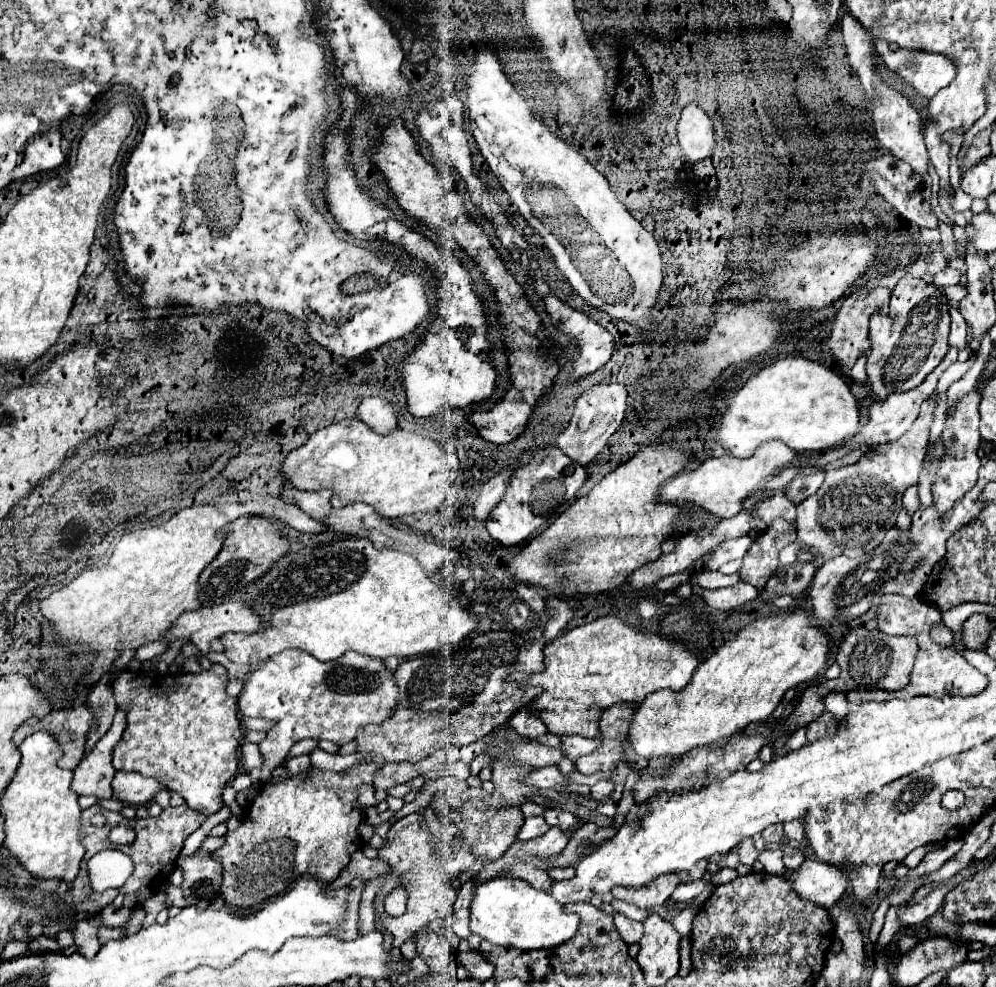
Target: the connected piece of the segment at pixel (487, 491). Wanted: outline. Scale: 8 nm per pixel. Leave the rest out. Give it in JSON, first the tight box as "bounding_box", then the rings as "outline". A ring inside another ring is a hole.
{"bounding_box":[473,469,511,521],"outline":[[[505,469],[503,473],[491,477],[491,479],[481,487],[481,491],[479,491],[479,495],[477,495],[475,503],[473,503],[473,517],[475,517],[477,521],[483,521],[483,519],[489,515],[489,509],[491,509],[497,501],[501,501],[503,493],[505,493],[505,485],[507,485],[507,481],[509,481],[509,473],[511,473],[511,471]]]}

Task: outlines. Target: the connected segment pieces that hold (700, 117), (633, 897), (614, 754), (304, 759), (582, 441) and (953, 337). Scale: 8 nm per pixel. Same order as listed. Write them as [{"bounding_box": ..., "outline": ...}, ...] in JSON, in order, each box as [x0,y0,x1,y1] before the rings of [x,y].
[{"bounding_box":[679,105,715,163],"outline":[[[687,105],[679,119],[679,143],[691,163],[711,157],[715,147],[713,125],[707,113],[697,105]]]},{"bounding_box":[611,873,679,907],"outline":[[[667,873],[657,877],[657,881],[653,881],[651,885],[633,889],[633,887],[613,887],[611,893],[617,899],[625,899],[629,903],[635,903],[639,907],[657,907],[663,905],[671,893],[675,891],[675,887],[679,885],[679,877],[675,873]]]},{"bounding_box":[575,703,635,775],"outline":[[[621,703],[621,705],[611,705],[609,709],[603,711],[599,719],[599,739],[601,745],[575,761],[575,769],[583,775],[593,775],[593,773],[611,773],[617,765],[617,761],[623,759],[623,741],[627,739],[629,723],[635,715],[635,709],[631,703]]]},{"bounding_box":[285,755,311,776],"outline":[[[300,755],[291,758],[285,764],[290,776],[305,772],[311,765],[309,755]]]},{"bounding_box":[555,383,627,465],"outline":[[[599,383],[587,389],[575,401],[575,411],[569,421],[569,427],[557,437],[555,445],[575,463],[579,465],[591,463],[595,455],[607,445],[607,439],[619,429],[625,415],[625,407],[627,407],[625,403],[627,403],[627,389],[621,383]]]},{"bounding_box":[949,307,967,351],"outline":[[[951,307],[951,333],[949,333],[949,345],[957,347],[959,351],[967,347],[967,325],[961,313]]]}]

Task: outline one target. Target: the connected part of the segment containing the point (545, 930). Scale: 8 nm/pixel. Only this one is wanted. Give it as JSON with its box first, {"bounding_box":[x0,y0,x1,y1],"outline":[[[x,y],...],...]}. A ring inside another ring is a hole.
{"bounding_box":[469,877,579,951],"outline":[[[495,877],[477,883],[469,909],[469,927],[475,935],[495,945],[513,945],[521,951],[551,949],[573,937],[579,925],[579,917],[565,913],[563,905],[557,905],[547,891],[537,891],[527,881],[513,877]]]}

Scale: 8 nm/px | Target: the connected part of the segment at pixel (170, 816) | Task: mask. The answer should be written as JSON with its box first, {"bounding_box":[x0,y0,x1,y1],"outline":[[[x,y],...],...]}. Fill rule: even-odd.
{"bounding_box":[81,805,205,907],"outline":[[[93,805],[89,809],[85,809],[81,813],[81,831],[87,831],[87,845],[97,845],[97,847],[105,847],[109,849],[111,843],[107,839],[109,831],[115,827],[115,825],[129,825],[137,831],[137,839],[135,843],[129,847],[129,857],[133,859],[133,865],[135,865],[135,871],[133,875],[125,881],[125,885],[121,887],[121,893],[127,893],[127,889],[133,889],[131,891],[131,907],[139,907],[143,903],[143,889],[147,891],[145,893],[145,899],[149,895],[153,895],[153,889],[161,889],[161,885],[167,881],[167,877],[171,875],[171,871],[175,869],[175,861],[183,849],[183,841],[201,827],[201,823],[205,821],[205,815],[199,813],[199,811],[193,811],[189,805],[181,805],[181,807],[169,807],[169,809],[163,809],[163,813],[159,817],[145,817],[145,819],[125,819],[121,813],[115,813],[115,811],[107,811],[99,805]],[[93,813],[105,813],[107,817],[107,825],[105,827],[93,827],[89,823],[89,817]]]}

